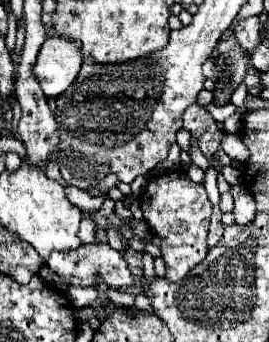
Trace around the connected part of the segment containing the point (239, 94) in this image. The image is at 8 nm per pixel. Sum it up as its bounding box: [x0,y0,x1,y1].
[231,83,248,116]

